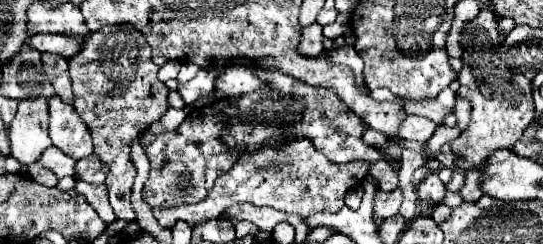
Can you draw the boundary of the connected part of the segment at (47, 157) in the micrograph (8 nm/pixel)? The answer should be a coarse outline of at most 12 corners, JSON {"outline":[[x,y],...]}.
{"outline":[[50,146],[38,164],[54,174],[74,176],[72,158]]}

